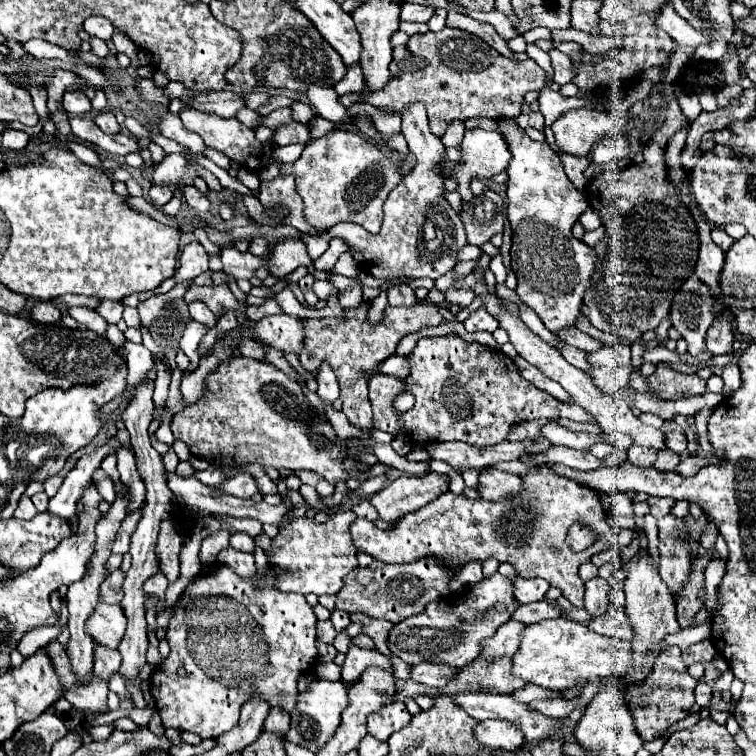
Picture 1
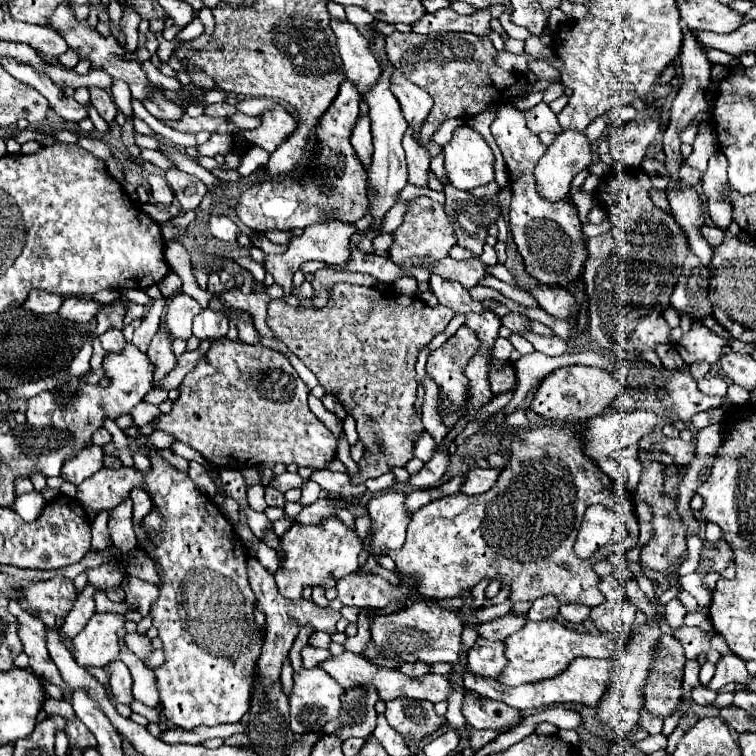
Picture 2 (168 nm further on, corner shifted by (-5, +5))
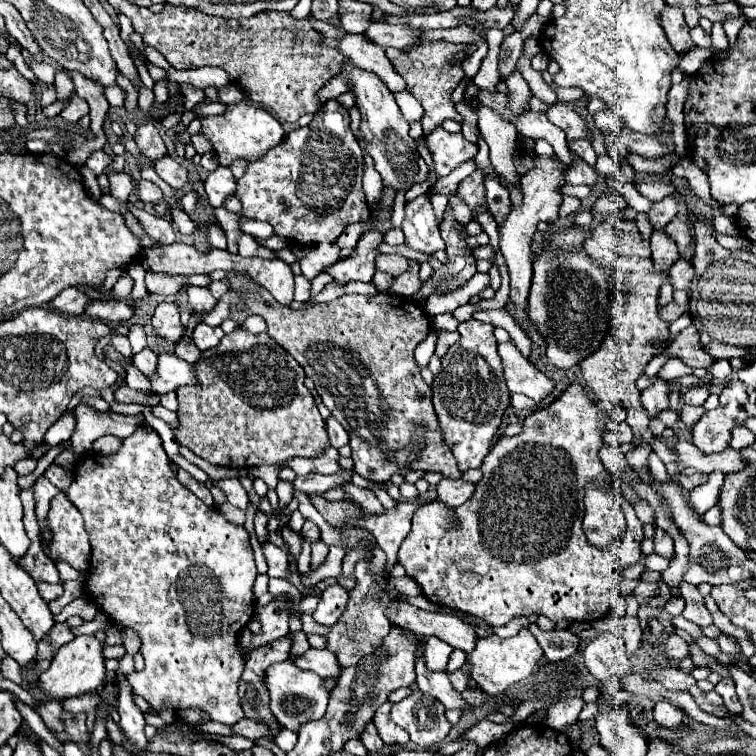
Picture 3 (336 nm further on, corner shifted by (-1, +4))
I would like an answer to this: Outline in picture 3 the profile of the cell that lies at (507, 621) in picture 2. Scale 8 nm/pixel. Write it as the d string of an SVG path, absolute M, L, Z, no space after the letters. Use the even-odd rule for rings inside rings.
M389 599L389 607L385 609L391 625L399 629L413 631L415 635L435 635L443 641L447 641L455 649L463 649L465 653L475 647L477 635L471 625L463 623L453 613L429 613L419 607L413 607L405 601Z

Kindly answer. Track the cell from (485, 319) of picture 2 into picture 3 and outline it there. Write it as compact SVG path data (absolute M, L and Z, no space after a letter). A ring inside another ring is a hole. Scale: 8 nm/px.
M471 319L461 323L457 331L461 339L441 357L441 371L433 377L433 405L443 429L443 441L465 473L469 469L479 469L483 457L495 443L497 429L511 403L511 393L505 385L501 357L497 355L493 325ZM459 349L483 359L459 359Z

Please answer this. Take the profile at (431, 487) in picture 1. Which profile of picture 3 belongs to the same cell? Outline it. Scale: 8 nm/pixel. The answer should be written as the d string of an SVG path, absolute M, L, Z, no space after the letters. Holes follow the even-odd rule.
M359 561L353 569L353 575L357 577L357 587L349 593L349 603L347 609L343 611L343 615L339 617L339 621L331 627L331 631L325 635L327 639L327 649L331 653L335 653L339 657L339 667L349 667L349 665L357 665L357 661L375 651L379 647L379 643L383 643L383 637L387 637L391 623L385 617L385 609L381 605L381 601L373 599L373 595L377 591L381 591L381 575L371 575L367 573L371 561Z

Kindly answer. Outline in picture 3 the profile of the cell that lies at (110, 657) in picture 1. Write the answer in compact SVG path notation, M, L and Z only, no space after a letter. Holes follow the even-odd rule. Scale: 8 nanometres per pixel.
M123 675L119 677L119 703L117 703L117 713L119 713L119 727L123 727L125 737L131 741L131 747L125 747L127 753L133 755L135 749L145 749L147 745L147 737L143 733L145 727L145 717L141 713L141 709L133 703L133 695L131 695L131 685L127 683L127 679Z

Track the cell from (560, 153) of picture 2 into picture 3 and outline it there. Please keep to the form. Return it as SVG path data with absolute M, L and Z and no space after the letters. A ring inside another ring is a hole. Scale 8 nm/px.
M535 157L537 167L529 171L525 177L521 177L521 187L523 187L523 203L521 207L513 207L503 225L499 227L499 247L505 257L509 277L511 277L511 293L509 299L515 303L517 309L527 311L527 297L531 289L531 277L533 277L533 259L531 259L531 241L537 231L537 225L541 221L555 221L557 211L561 205L561 193L559 187L565 185L565 175L561 171L561 161L557 157Z

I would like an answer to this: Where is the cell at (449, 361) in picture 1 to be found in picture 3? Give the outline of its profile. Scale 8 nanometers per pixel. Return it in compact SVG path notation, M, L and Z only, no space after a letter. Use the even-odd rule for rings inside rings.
M441 331L439 335L437 335L437 351L435 351L435 355L437 357L443 357L445 353L447 353L447 349L453 345L453 343L457 343L459 341L459 333L457 331Z

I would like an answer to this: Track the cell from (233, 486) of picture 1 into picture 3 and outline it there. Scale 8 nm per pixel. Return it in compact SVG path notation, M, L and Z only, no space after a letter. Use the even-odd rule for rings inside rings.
M345 469L345 471L337 471L335 475L321 475L321 473L309 473L303 477L297 477L293 481L293 487L305 493L325 493L329 489L341 487L345 483L351 481L353 469Z

